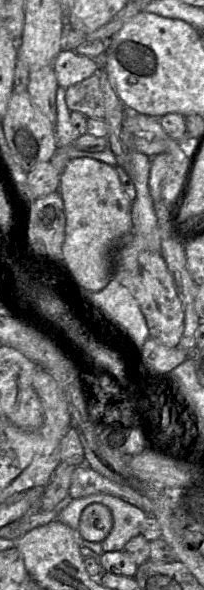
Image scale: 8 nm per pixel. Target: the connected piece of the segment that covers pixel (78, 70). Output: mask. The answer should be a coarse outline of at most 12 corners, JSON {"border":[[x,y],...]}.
{"border":[[62,49],[53,62],[67,89],[98,71],[98,63]]}

